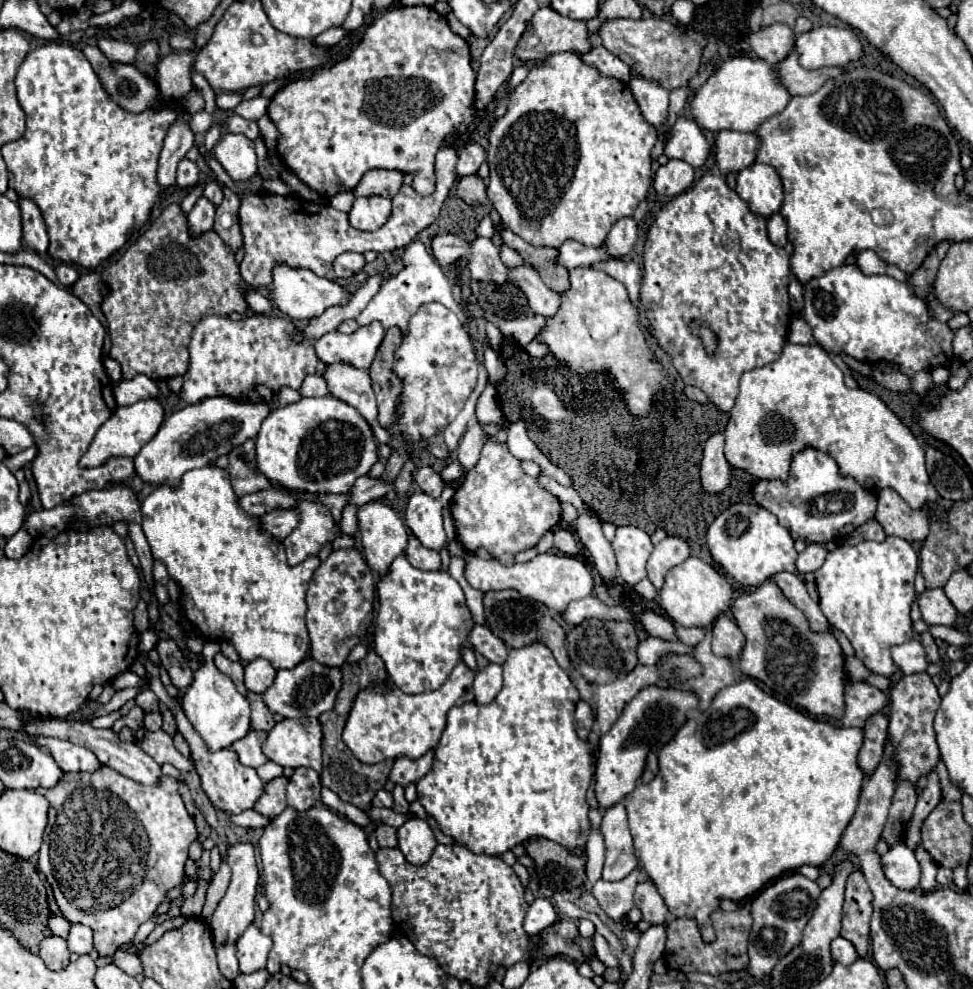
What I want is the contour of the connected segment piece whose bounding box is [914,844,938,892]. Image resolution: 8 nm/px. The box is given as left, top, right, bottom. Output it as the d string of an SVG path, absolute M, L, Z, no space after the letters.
M922 844L914 850L918 862L920 862L920 868L922 868L922 880L920 880L920 888L922 892L930 892L936 888L936 862L928 856L928 852L922 848Z

